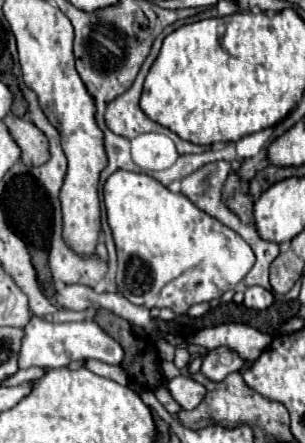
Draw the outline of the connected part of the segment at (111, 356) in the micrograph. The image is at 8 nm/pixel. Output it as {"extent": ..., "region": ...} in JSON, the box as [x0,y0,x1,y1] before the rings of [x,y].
{"extent":[19,317,123,369],"region":[[[31,317],[31,321],[23,327],[25,337],[21,339],[19,353],[19,369],[27,367],[65,367],[71,361],[79,359],[97,359],[109,365],[119,365],[123,359],[121,345],[111,339],[95,321],[79,321],[79,323],[51,323],[43,317]]]}

